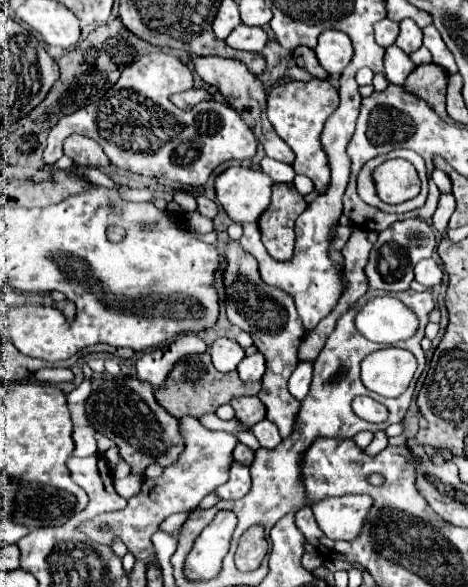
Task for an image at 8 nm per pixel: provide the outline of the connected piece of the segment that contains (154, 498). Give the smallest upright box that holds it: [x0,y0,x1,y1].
[80,416,236,568]

